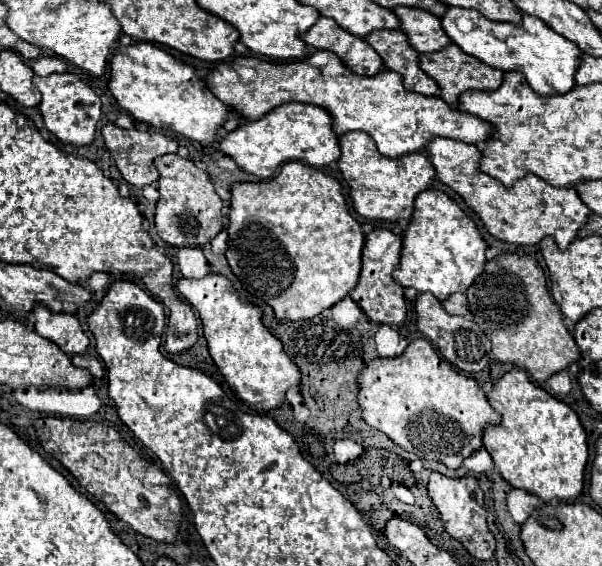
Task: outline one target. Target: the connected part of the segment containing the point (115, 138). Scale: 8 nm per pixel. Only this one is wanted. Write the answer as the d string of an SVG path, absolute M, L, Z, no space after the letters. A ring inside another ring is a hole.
M106 124L102 128L102 136L106 142L106 148L112 154L112 160L116 164L116 168L120 170L120 174L124 176L124 180L136 188L144 188L152 182L156 182L160 178L156 166L154 166L154 158L164 154L164 136L158 132L140 132L136 128L132 130L122 130L116 124Z

